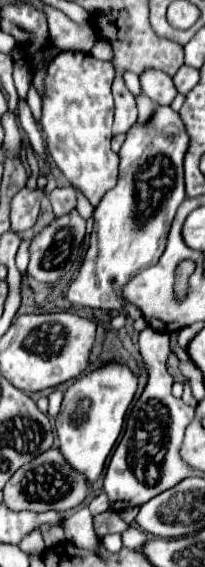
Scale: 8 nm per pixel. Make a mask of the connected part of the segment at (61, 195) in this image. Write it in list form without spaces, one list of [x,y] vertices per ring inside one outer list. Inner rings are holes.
[[[72,186],[62,188],[56,187],[49,192],[46,197],[51,202],[55,218],[70,213],[77,205],[76,193]],[[68,196],[72,196],[72,198],[68,198]]]

